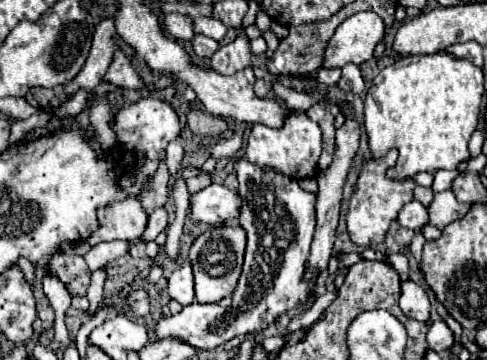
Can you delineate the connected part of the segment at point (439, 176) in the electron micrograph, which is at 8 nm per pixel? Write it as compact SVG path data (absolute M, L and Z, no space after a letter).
M460 163L460 167L458 167L454 173L452 173L452 171L438 171L438 173L434 175L432 189L434 189L436 193L440 193L440 191L446 191L446 189L450 187L450 183L452 183L454 175L458 175L458 171L462 171L462 167L466 167L466 163Z

